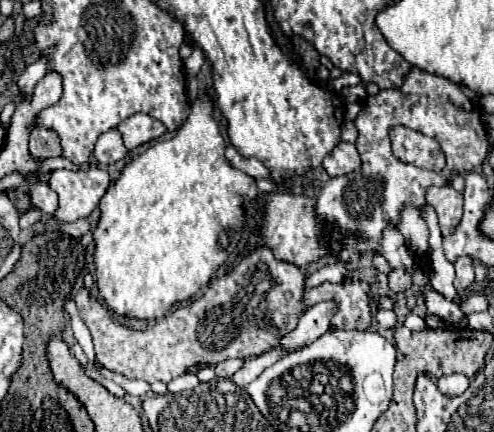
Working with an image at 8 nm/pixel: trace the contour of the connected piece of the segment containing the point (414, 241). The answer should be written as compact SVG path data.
M406 206L402 210L402 220L398 224L398 230L402 232L402 236L406 238L406 242L414 248L414 252L418 254L426 254L428 252L428 226L424 222L424 218L420 216L420 212L412 206Z

